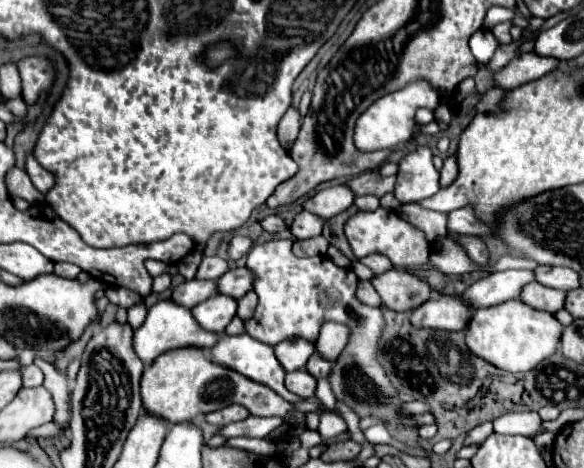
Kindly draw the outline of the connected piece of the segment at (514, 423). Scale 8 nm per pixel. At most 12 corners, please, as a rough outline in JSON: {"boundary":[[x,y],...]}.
{"boundary":[[508,413],[492,421],[494,433],[532,435],[540,415]]}

